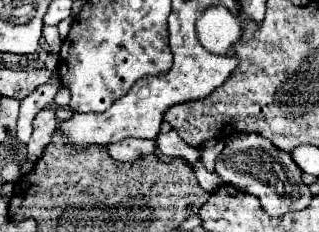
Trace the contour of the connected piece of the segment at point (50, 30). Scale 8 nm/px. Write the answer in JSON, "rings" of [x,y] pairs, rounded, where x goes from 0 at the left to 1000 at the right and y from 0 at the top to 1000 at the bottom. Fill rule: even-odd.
{"rings":[[[138,108],[138,134],[132,134],[132,151],[138,151],[144,185],[157,194],[157,220],[182,237],[182,228],[188,228],[188,203],[194,203],[194,168],[188,168],[188,151],[182,151],[176,116],[150,116],[150,108]]]}

